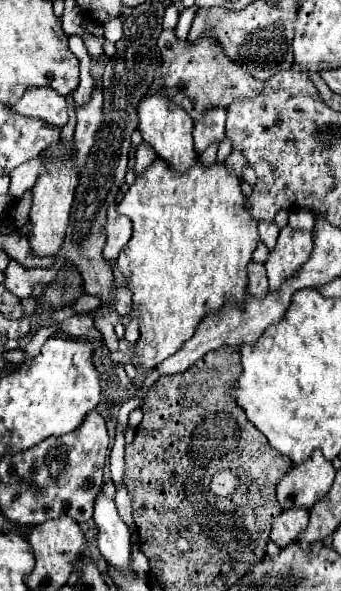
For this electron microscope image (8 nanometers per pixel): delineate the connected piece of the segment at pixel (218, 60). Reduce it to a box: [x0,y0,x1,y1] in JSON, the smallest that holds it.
[158,30,264,120]

